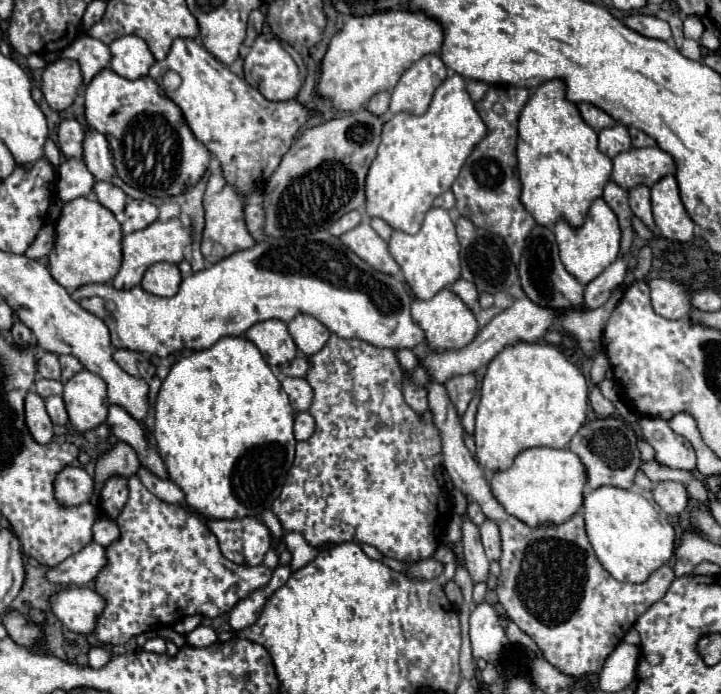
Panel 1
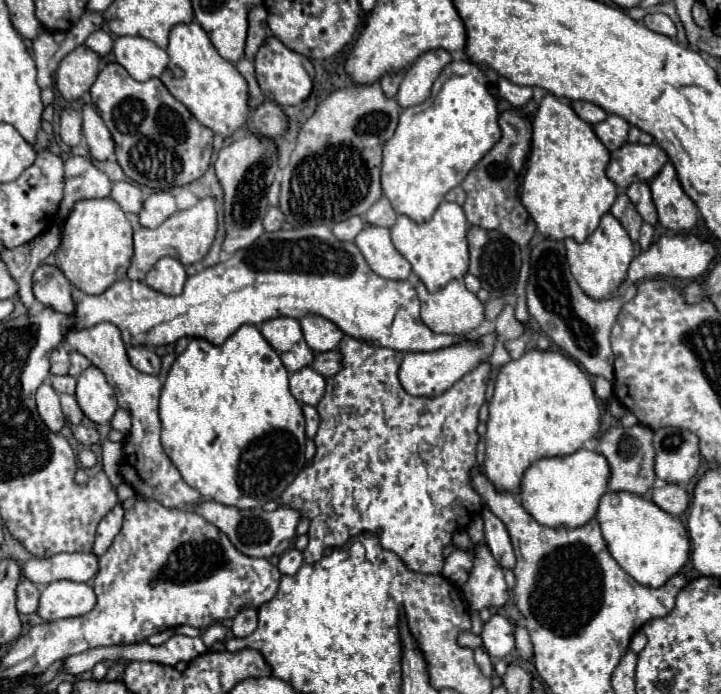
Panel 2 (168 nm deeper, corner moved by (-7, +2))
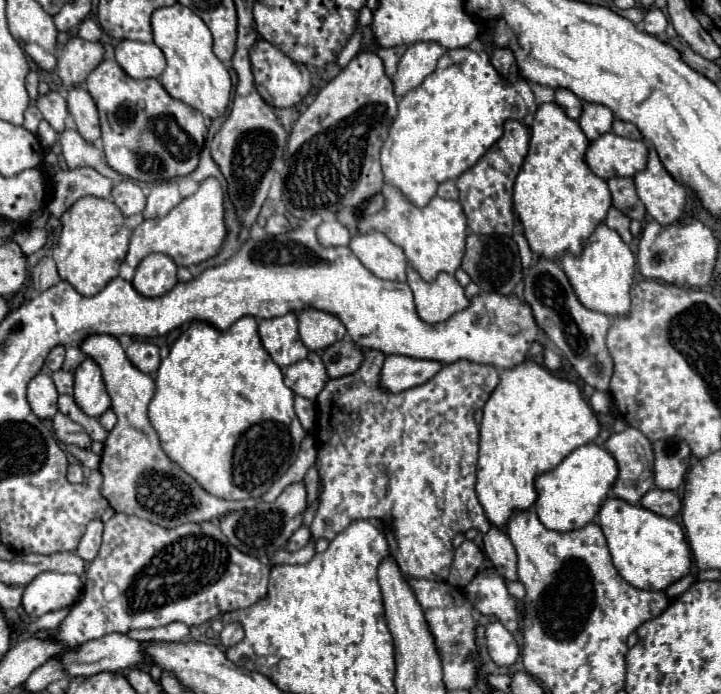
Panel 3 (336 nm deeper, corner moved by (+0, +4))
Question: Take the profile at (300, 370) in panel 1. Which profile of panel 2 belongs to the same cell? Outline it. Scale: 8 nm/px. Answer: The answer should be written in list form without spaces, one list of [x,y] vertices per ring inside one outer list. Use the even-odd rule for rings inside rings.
[[[329,350],[329,352],[321,352],[315,356],[313,364],[311,364],[319,374],[323,374],[325,378],[335,376],[337,372],[341,372],[343,364],[341,364],[341,352],[339,350]]]

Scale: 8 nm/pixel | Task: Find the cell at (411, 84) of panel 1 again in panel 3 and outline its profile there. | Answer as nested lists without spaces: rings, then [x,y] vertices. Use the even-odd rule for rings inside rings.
[[[418,42],[408,46],[406,54],[398,62],[398,72],[394,82],[394,94],[402,98],[412,88],[420,86],[428,74],[434,72],[438,58],[444,54],[444,48],[436,42]]]

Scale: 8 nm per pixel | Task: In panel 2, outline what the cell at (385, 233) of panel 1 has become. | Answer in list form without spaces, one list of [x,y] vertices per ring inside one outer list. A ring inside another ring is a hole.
[[[385,196],[379,198],[379,200],[369,208],[369,212],[365,214],[365,220],[371,222],[373,226],[387,226],[387,228],[393,226],[395,218],[397,218],[397,212],[393,210],[391,202],[389,202]]]

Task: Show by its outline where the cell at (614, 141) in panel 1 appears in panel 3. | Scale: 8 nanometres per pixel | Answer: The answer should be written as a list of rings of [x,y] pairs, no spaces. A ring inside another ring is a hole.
[[[584,104],[584,112],[578,122],[588,140],[596,140],[612,130],[614,114],[602,104]]]

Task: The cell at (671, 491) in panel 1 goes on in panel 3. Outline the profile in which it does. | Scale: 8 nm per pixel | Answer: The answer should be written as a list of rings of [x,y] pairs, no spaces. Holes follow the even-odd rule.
[[[652,488],[650,492],[644,494],[642,498],[642,506],[660,514],[660,516],[666,516],[666,518],[674,518],[680,508],[682,508],[682,502],[678,498],[676,492],[672,490],[660,490],[660,488]]]

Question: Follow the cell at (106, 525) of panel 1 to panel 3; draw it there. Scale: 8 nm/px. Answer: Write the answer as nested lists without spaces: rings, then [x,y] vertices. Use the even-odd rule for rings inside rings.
[[[92,520],[80,540],[80,546],[78,546],[78,556],[86,562],[92,562],[98,554],[98,548],[102,544],[102,528],[104,528],[104,522],[102,520]]]

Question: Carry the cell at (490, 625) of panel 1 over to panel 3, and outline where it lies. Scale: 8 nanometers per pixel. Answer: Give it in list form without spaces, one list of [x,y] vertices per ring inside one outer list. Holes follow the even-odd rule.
[[[490,622],[486,626],[486,648],[490,658],[498,666],[512,666],[518,658],[518,644],[502,622]]]

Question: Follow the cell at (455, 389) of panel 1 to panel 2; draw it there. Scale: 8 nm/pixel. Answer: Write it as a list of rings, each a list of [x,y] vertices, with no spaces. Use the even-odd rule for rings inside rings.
[[[351,336],[341,340],[339,350],[343,354],[343,370],[327,378],[325,396],[317,404],[321,416],[321,426],[313,438],[317,454],[281,496],[281,504],[297,508],[311,520],[309,544],[303,552],[305,562],[313,564],[323,558],[327,548],[339,548],[349,538],[371,532],[377,534],[383,548],[395,552],[409,570],[441,574],[445,562],[443,548],[451,544],[459,522],[469,524],[481,508],[481,496],[471,486],[471,470],[477,464],[479,408],[485,402],[491,364],[487,360],[481,362],[447,392],[431,398],[411,396],[399,384],[397,370],[403,358],[401,352],[369,346]]]

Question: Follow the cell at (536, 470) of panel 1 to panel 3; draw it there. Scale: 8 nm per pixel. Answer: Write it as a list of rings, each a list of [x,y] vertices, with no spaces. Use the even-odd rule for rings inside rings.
[[[584,444],[570,452],[556,468],[538,474],[534,480],[538,498],[534,510],[538,520],[556,532],[570,532],[586,526],[598,514],[600,504],[606,500],[614,480],[618,476],[616,460],[598,444]]]

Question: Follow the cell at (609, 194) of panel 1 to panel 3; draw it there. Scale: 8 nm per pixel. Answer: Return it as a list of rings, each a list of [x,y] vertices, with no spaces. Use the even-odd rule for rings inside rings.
[[[612,206],[612,208],[608,210],[606,224],[608,224],[610,228],[614,228],[626,244],[630,244],[630,242],[632,242],[632,234],[630,234],[630,218],[628,218],[624,212],[620,212],[618,208],[614,208],[614,206]]]

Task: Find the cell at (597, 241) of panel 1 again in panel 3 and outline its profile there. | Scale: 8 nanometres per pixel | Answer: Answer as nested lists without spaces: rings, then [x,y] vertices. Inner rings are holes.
[[[604,222],[588,238],[580,256],[564,252],[560,264],[570,278],[570,284],[578,296],[578,300],[596,312],[604,312],[608,316],[626,316],[630,310],[630,286],[636,272],[636,260],[632,250],[622,242],[616,230],[608,228]]]

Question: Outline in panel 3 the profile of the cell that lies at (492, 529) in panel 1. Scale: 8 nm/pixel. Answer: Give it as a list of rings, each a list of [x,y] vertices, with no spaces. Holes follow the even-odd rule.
[[[494,524],[484,534],[484,552],[492,560],[494,568],[506,578],[506,580],[518,580],[516,574],[516,550],[508,538],[506,532],[496,528]]]

